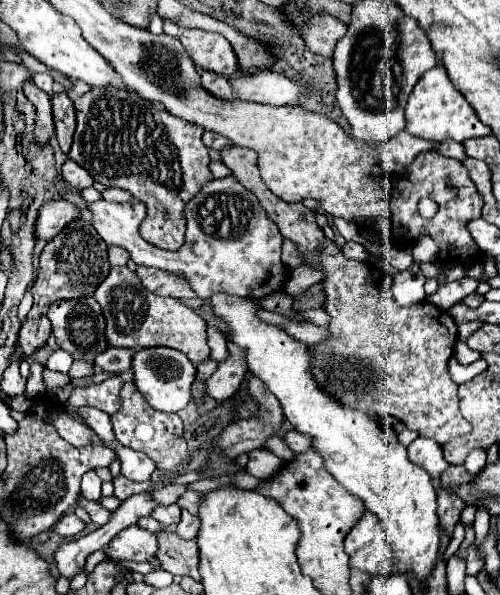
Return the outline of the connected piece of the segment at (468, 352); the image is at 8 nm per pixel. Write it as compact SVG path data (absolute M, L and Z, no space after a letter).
M464 341L456 343L456 359L460 363L472 363L481 358L481 354L475 350L471 350Z

